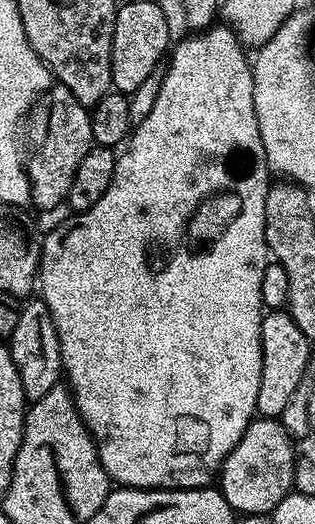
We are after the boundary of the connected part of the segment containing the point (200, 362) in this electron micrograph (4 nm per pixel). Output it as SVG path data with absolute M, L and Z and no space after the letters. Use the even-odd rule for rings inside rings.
M216 24L187 37L191 38L174 43L169 54L171 67L162 71L161 92L149 116L132 129L126 143L127 151L116 157L113 180L109 180L105 196L101 196L93 208L72 213L68 222L48 232L47 239L41 242L37 275L38 289L43 289L41 300L49 308L57 328L66 385L75 398L83 423L95 437L95 446L99 449L99 459L107 477L120 487L132 486L142 490L201 490L210 487L216 481L223 461L229 452L233 452L256 417L257 392L261 388L261 324L265 313L261 280L269 261L265 240L265 196L273 175L267 164L265 144L261 144L257 112L253 112L253 62L235 31L226 25Z

